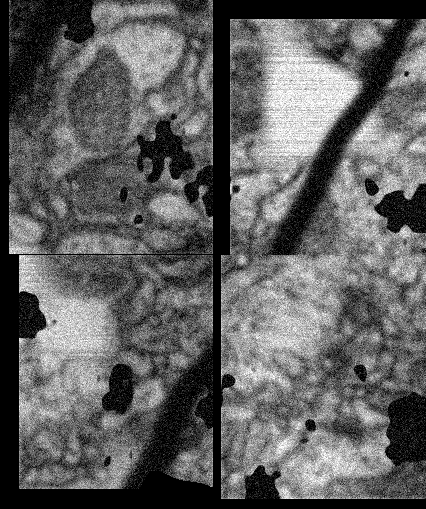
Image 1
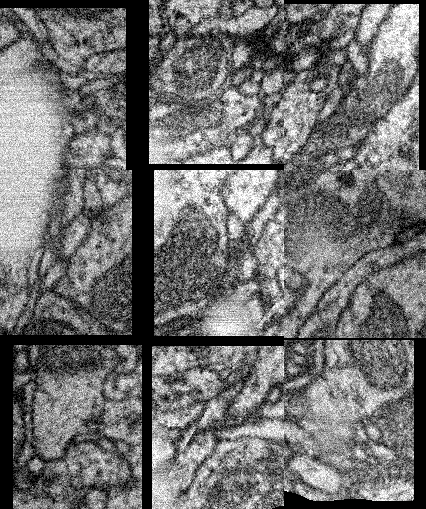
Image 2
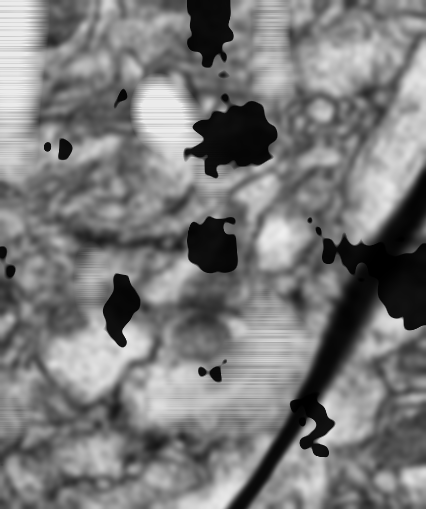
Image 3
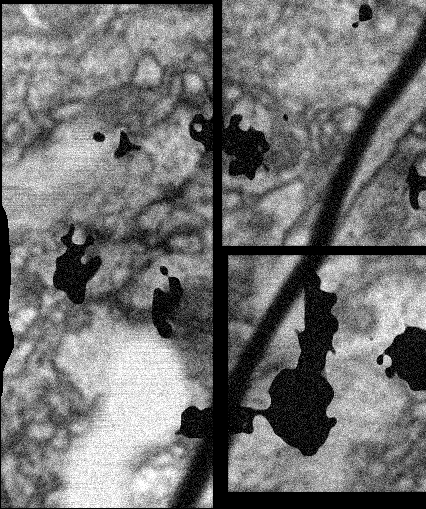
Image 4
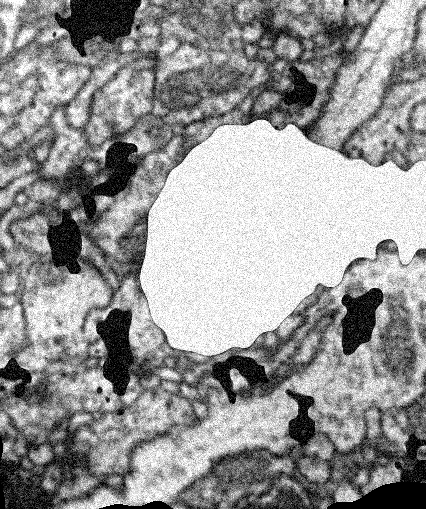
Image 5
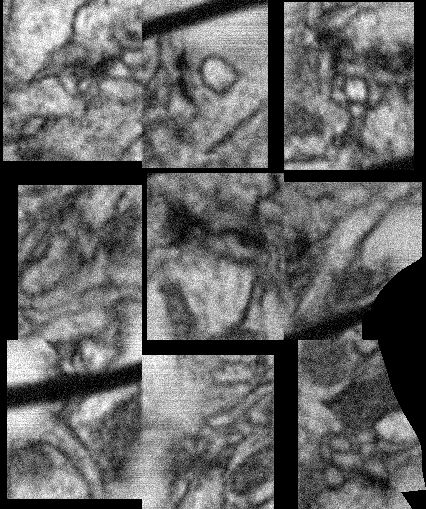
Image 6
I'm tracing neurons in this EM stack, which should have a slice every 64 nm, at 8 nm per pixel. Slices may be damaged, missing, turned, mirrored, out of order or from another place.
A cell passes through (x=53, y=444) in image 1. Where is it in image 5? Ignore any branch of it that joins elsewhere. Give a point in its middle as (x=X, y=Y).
(x=44, y=455)

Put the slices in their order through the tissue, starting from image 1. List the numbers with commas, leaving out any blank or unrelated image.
1, 2, 6, 5, 3, 4

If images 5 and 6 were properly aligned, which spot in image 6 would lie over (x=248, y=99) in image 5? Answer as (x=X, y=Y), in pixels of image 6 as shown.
(x=332, y=148)

